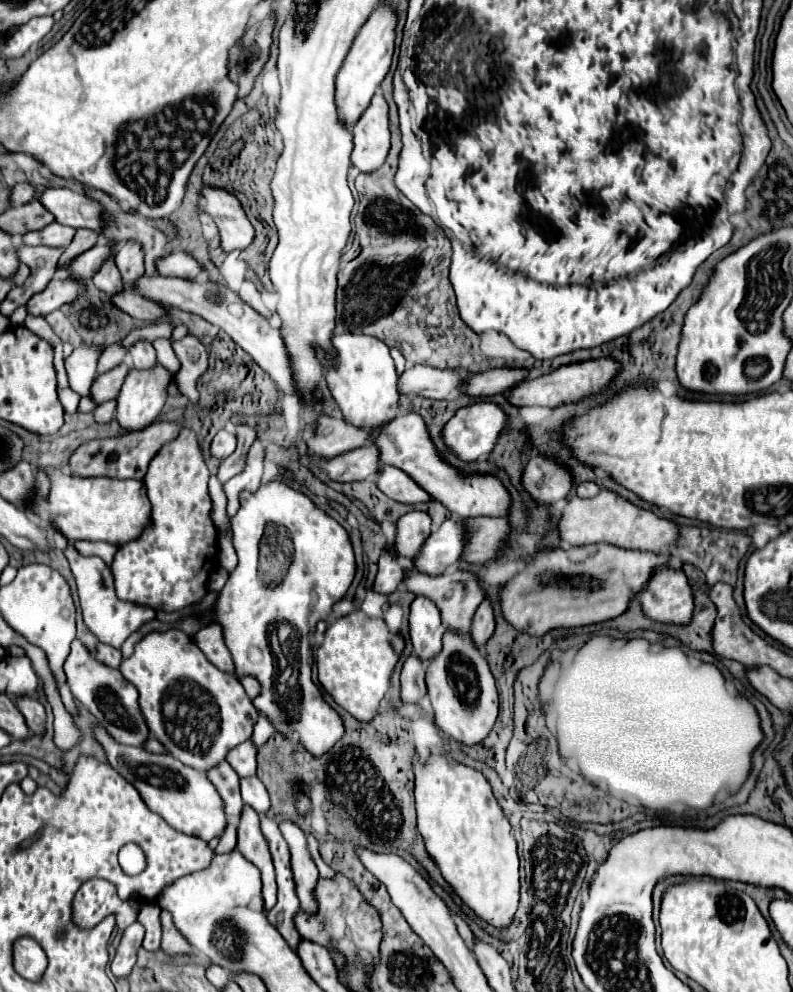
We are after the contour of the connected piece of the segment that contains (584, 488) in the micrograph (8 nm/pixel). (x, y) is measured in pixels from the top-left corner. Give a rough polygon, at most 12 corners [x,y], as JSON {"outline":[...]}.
{"outline":[[581,482],[577,486],[579,498],[591,498],[601,488],[595,482]]}

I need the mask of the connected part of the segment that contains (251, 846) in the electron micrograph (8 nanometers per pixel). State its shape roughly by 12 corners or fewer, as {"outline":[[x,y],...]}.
{"outline":[[243,808],[237,848],[259,868],[265,908],[277,898],[267,840],[259,814]]}

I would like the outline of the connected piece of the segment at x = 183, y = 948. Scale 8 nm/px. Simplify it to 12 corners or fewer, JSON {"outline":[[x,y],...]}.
{"outline":[[161,912],[167,954],[191,954],[191,944],[175,930],[169,912]]}

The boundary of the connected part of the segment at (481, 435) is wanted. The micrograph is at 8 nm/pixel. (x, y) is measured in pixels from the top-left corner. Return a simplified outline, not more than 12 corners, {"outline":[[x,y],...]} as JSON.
{"outline":[[495,402],[459,408],[443,430],[461,460],[489,456],[509,418]]}

